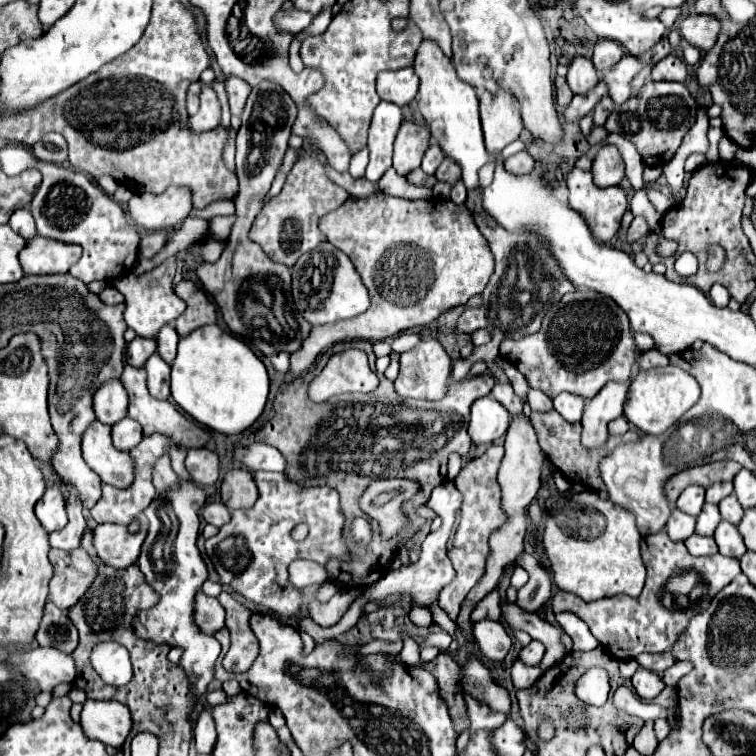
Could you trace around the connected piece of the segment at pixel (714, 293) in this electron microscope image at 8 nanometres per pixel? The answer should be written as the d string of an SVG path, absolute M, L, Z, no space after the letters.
M715 283L713 287L711 287L711 301L717 305L717 307L727 307L727 303L729 303L729 291L723 287L723 285L719 285L719 283Z

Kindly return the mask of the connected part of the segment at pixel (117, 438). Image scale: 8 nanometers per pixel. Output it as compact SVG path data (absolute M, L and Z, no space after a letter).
M125 417L113 425L113 445L121 451L129 451L141 441L143 433L139 429L139 423L131 417Z

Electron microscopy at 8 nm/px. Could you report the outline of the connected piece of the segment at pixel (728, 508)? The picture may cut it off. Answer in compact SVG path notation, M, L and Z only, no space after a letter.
M733 493L719 503L719 509L721 509L721 517L727 519L729 523L733 523L733 525L737 525L743 517L743 507L739 505L739 501Z

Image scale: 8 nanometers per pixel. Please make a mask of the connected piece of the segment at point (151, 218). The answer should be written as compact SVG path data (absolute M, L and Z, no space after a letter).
M171 187L161 195L151 195L151 193L135 195L129 201L127 209L129 209L129 217L137 227L155 233L163 229L165 231L173 229L189 215L193 205L187 189Z

